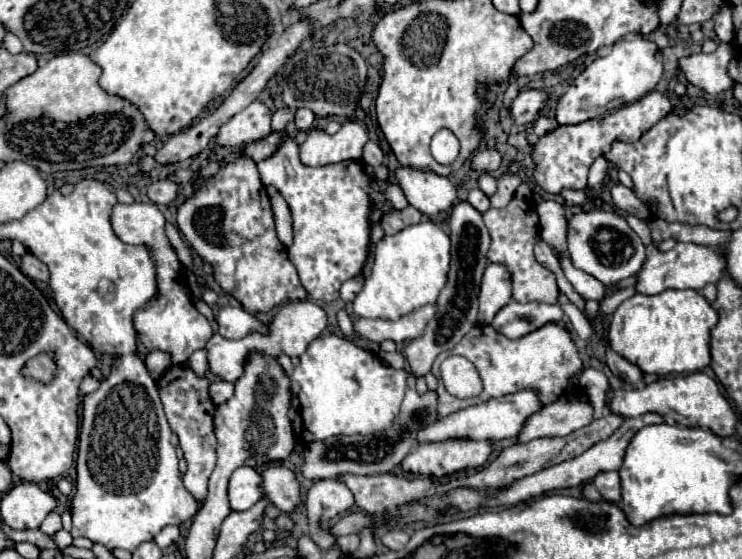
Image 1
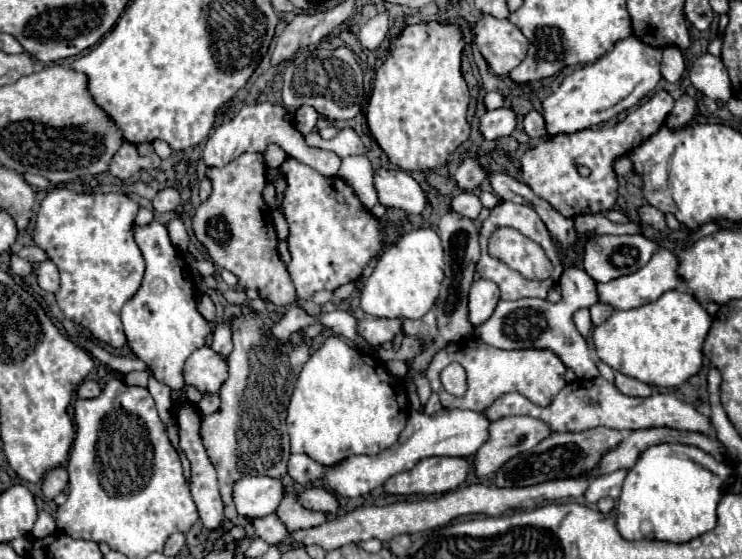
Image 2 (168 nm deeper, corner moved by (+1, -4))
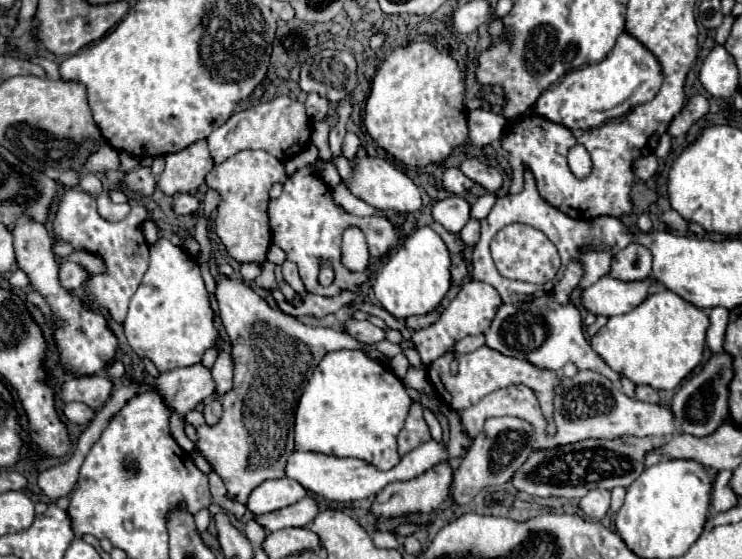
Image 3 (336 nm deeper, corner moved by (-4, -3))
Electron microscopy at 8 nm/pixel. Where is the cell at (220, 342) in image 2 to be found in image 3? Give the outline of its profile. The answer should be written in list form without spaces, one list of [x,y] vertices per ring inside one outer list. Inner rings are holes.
[[[227,351],[219,353],[213,369],[211,369],[213,381],[215,381],[215,393],[219,397],[223,397],[227,391],[231,391],[233,387],[233,363],[231,363],[231,355]]]

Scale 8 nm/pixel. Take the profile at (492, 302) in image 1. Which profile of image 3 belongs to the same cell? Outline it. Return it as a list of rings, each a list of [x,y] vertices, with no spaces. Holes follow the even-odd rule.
[[[469,281],[461,287],[461,291],[451,299],[451,303],[447,305],[447,309],[441,313],[439,321],[433,323],[431,327],[423,329],[423,331],[415,331],[411,336],[411,342],[413,348],[419,351],[421,360],[425,365],[429,365],[431,361],[435,361],[437,357],[445,355],[447,349],[455,343],[455,341],[461,341],[465,335],[481,335],[489,329],[499,305],[501,305],[501,297],[499,293],[487,285],[487,283],[481,283],[481,281]]]

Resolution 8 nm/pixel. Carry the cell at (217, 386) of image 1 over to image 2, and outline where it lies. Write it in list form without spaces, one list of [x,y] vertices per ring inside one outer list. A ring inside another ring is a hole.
[[[204,394],[202,400],[198,402],[198,408],[202,414],[214,414],[220,408],[220,396],[218,394]]]

